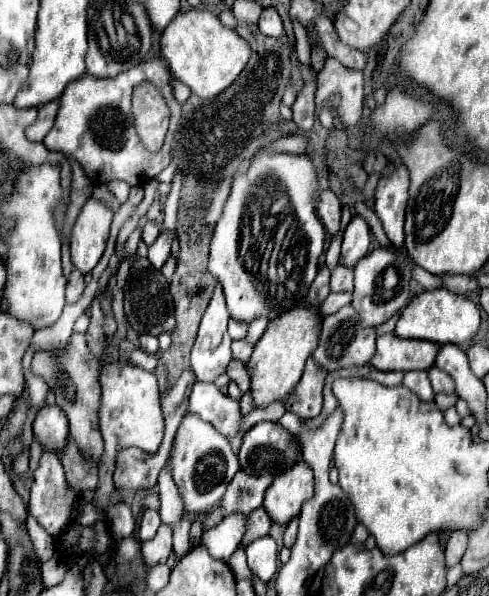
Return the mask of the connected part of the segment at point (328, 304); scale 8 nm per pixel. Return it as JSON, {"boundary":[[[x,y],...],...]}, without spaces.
{"boundary":[[[338,292],[338,294],[330,294],[320,306],[318,306],[318,314],[320,314],[320,318],[324,318],[324,316],[330,316],[330,314],[334,314],[338,308],[342,308],[342,306],[346,306],[346,304],[350,304],[352,302],[352,294],[350,292]]]}

